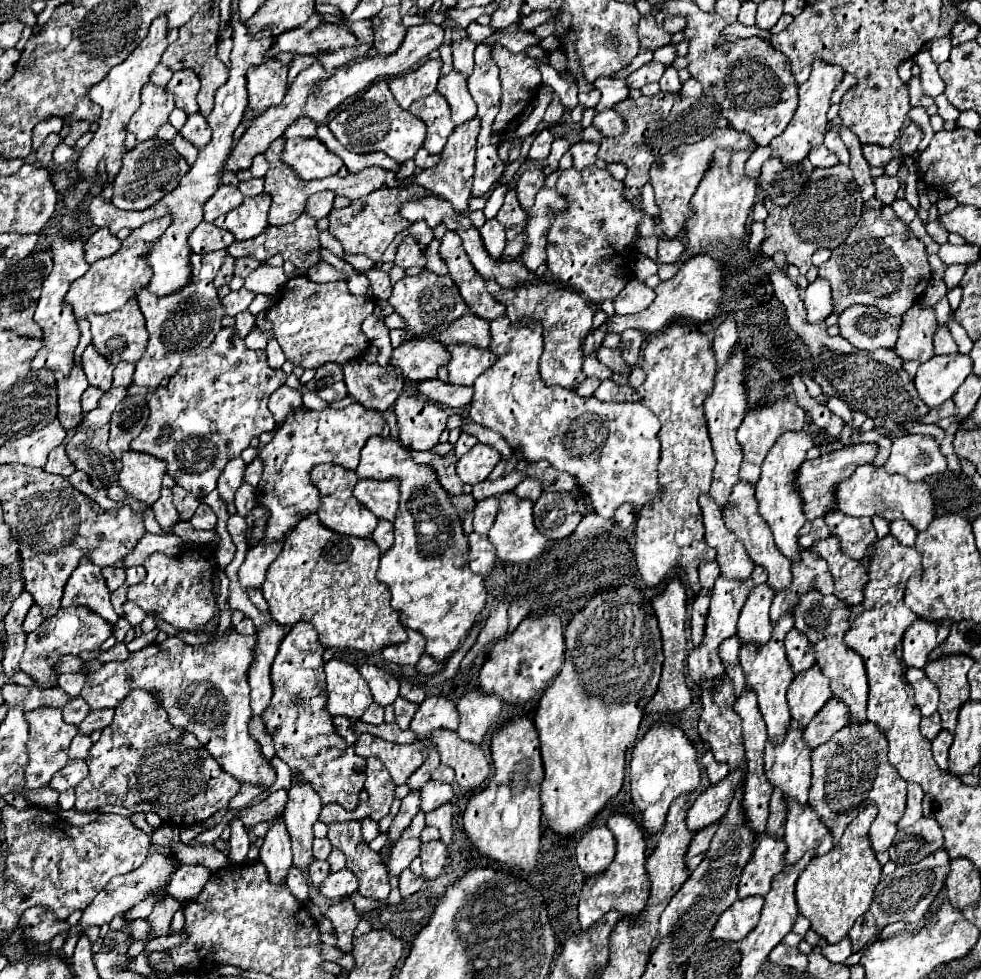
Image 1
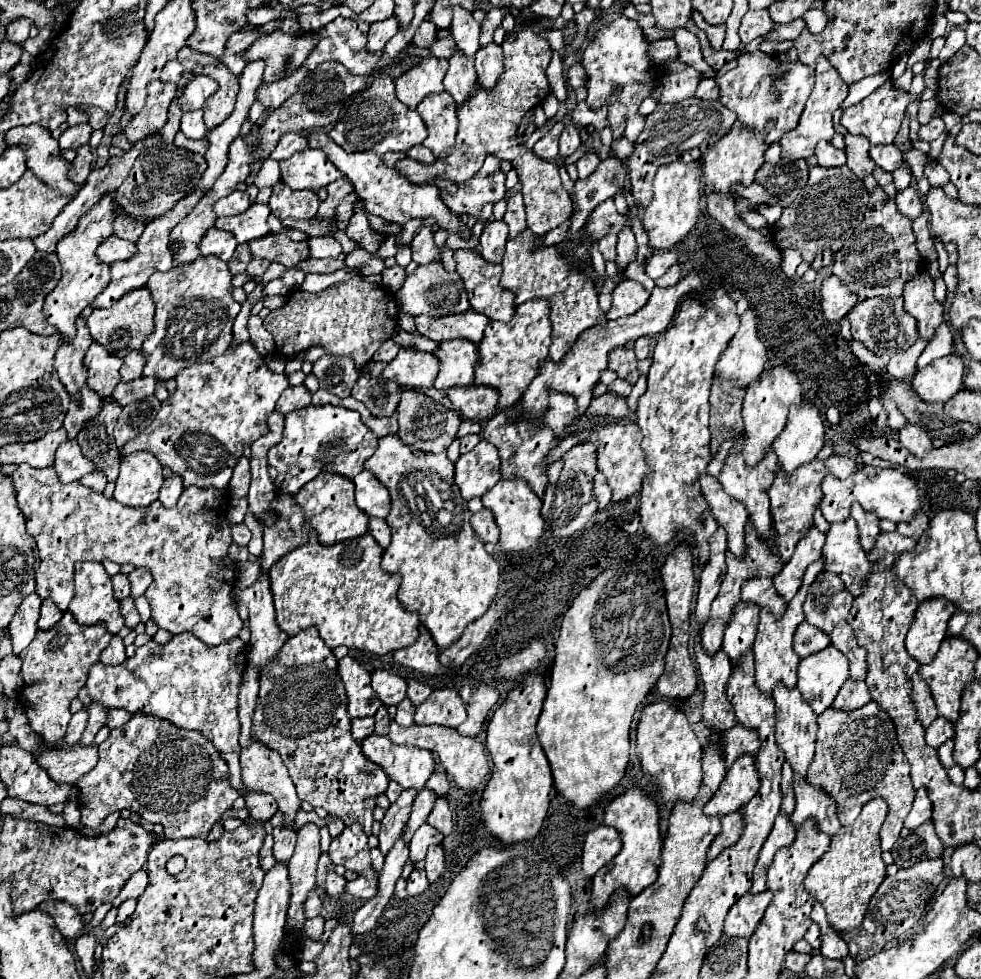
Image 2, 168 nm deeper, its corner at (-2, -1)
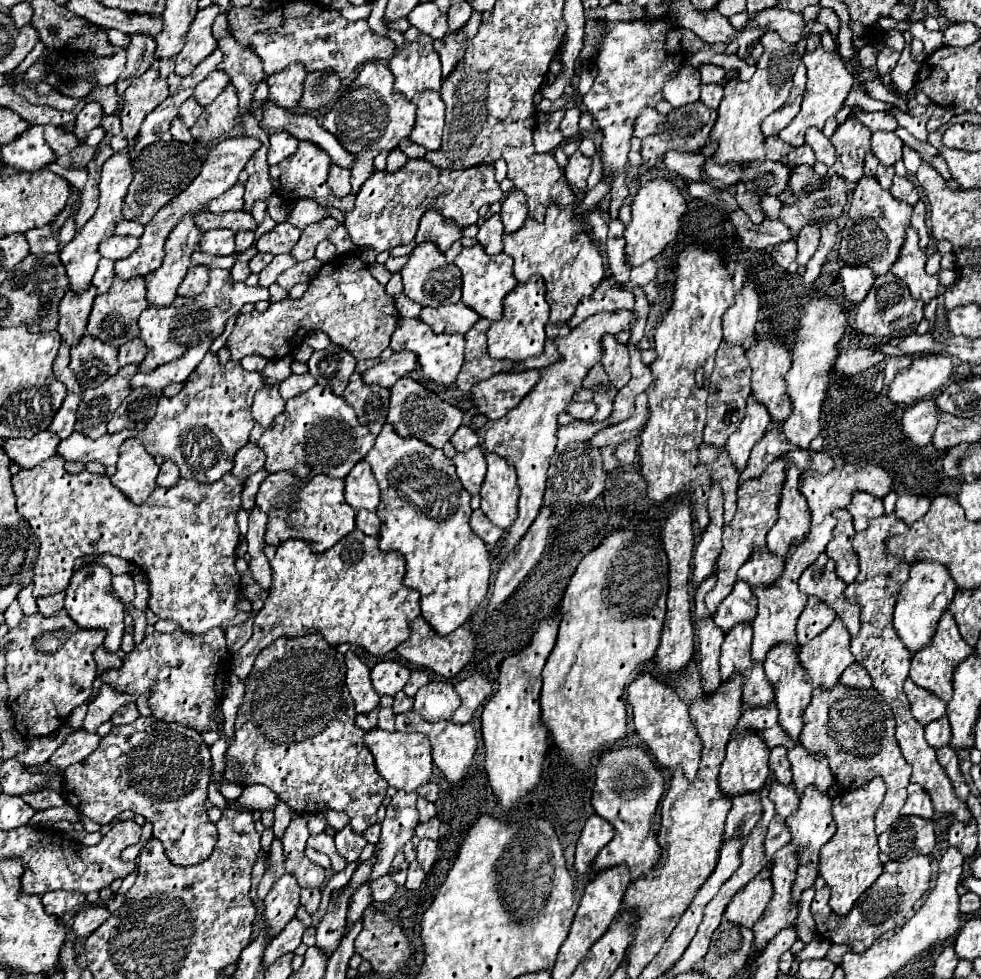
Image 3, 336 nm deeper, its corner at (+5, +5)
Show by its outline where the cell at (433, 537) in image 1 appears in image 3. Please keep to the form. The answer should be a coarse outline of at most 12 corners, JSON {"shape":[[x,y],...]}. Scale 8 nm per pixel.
{"shape":[[385,424],[365,460],[381,550],[439,634],[483,602],[491,560],[443,450]]}

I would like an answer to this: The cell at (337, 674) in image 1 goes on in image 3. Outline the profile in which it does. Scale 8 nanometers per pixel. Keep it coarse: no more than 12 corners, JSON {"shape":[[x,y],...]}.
{"shape":[[353,652],[345,654],[347,688],[357,714],[379,704],[369,668]]}

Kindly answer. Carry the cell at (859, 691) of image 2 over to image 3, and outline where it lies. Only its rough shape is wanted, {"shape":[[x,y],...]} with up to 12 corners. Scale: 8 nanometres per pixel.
{"shape":[[851,664],[841,682],[871,688],[871,676],[861,664]]}

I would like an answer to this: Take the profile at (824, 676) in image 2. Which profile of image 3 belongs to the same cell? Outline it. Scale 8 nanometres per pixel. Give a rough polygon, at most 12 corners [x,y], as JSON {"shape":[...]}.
{"shape":[[847,626],[827,632],[801,648],[809,684],[835,686],[855,662]]}

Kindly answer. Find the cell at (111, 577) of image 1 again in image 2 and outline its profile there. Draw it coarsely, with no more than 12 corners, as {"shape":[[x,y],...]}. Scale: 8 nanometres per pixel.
{"shape":[[126,574],[112,576],[116,600],[130,596]]}

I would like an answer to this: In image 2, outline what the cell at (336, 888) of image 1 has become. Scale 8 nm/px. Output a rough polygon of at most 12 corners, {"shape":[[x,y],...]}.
{"shape":[[354,878],[346,892],[354,898],[372,898],[376,878]]}

